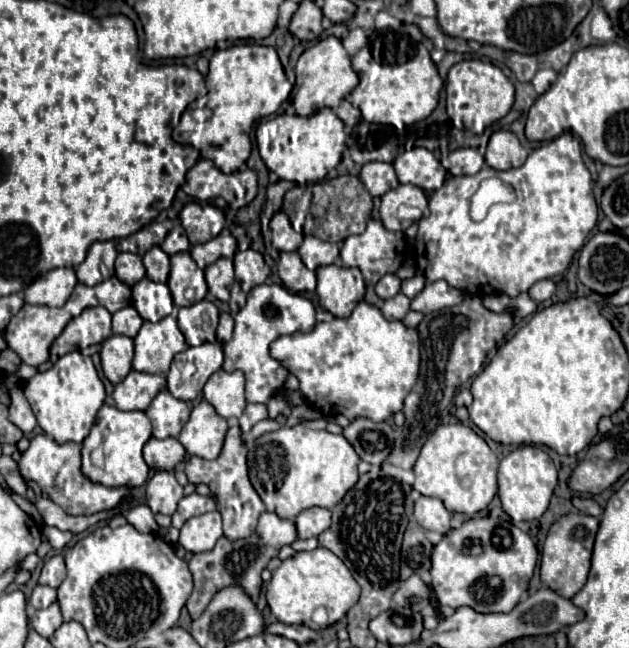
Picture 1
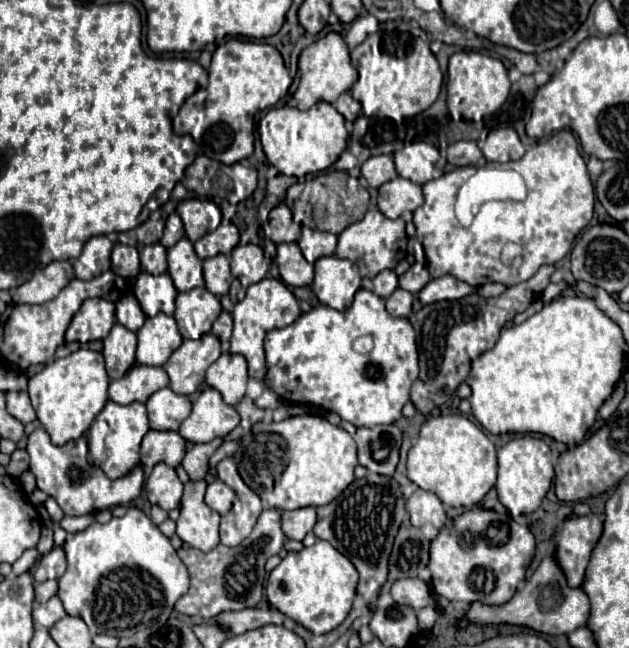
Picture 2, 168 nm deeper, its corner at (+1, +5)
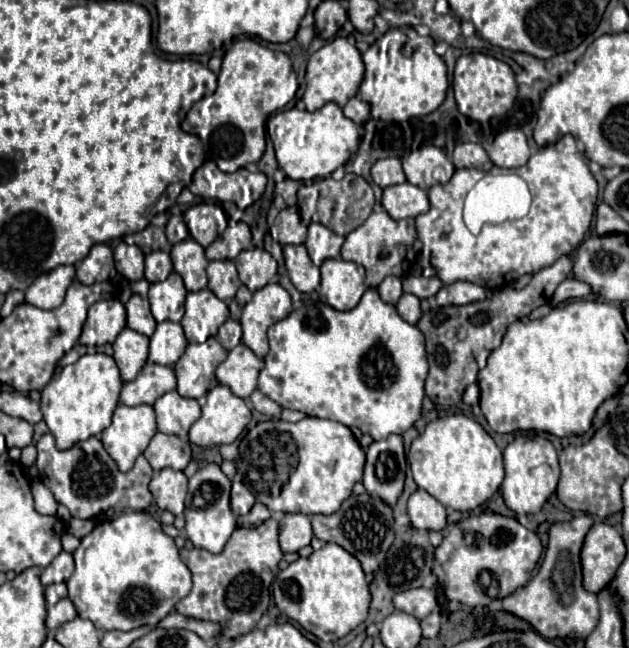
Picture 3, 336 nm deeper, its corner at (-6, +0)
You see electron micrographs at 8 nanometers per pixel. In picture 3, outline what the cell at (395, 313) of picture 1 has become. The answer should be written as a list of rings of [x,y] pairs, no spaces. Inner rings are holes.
[[[404,293],[400,297],[400,301],[396,303],[396,311],[400,313],[400,317],[404,321],[408,321],[410,325],[416,325],[418,319],[420,319],[420,315],[422,315],[422,311],[420,311],[420,299],[412,297],[410,293]]]

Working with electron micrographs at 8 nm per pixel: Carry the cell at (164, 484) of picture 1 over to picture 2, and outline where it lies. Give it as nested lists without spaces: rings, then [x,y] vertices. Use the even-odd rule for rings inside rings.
[[[157,464],[145,482],[145,490],[151,504],[157,504],[165,512],[169,512],[179,506],[183,484],[171,466]]]

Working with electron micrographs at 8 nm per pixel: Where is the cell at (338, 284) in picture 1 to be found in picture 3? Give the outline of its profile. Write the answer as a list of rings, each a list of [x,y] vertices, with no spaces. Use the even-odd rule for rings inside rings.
[[[328,259],[324,261],[320,271],[322,271],[320,285],[322,299],[338,311],[354,309],[366,291],[364,269],[352,261]]]

